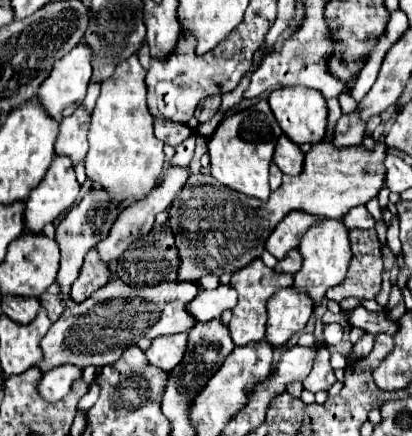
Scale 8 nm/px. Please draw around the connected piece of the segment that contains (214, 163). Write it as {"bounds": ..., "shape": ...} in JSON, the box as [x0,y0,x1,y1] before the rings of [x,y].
{"bounds":[207,100,283,200],"shape":[[[267,100],[259,102],[259,110],[257,114],[261,118],[265,118],[269,124],[255,124],[253,118],[249,116],[249,112],[237,112],[229,118],[225,118],[219,128],[215,130],[215,134],[211,136],[207,150],[209,150],[209,158],[211,158],[211,176],[215,180],[219,180],[221,184],[257,198],[257,200],[267,200],[271,190],[269,190],[269,166],[273,162],[273,150],[275,150],[275,140],[283,134]]]}

